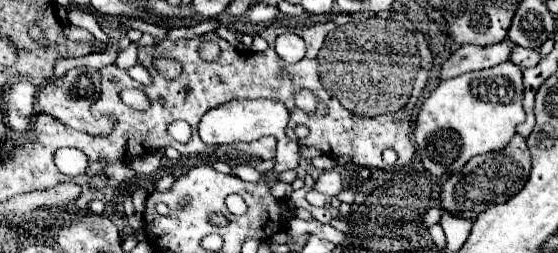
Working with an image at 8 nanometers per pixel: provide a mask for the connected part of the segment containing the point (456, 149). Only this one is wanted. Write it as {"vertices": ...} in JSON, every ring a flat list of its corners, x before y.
{"vertices":[[507,61,489,69,469,71,453,79,445,79,439,87,423,101,421,111,415,121,415,145,419,147,421,161,431,175,453,175,463,169,463,165,475,157,489,151,505,149,511,137,515,135,515,127,525,121,523,111,523,69,519,65]]}

